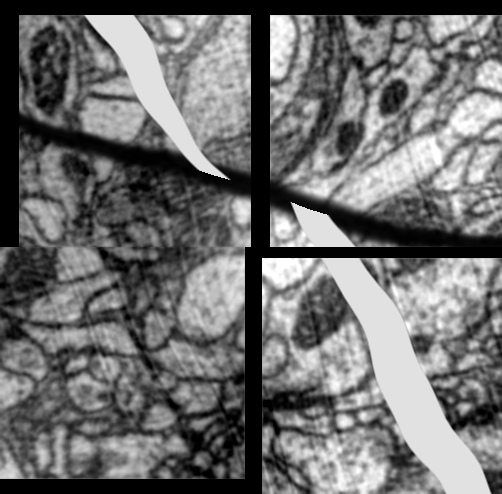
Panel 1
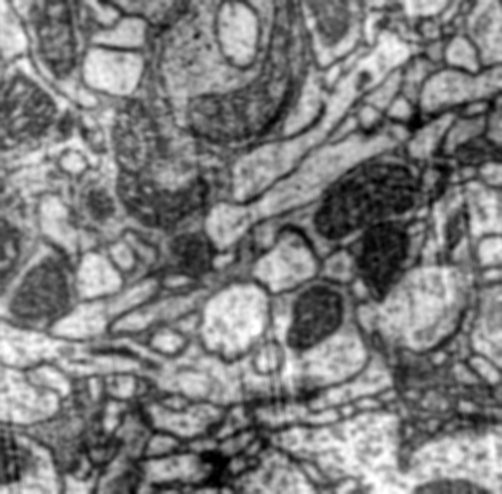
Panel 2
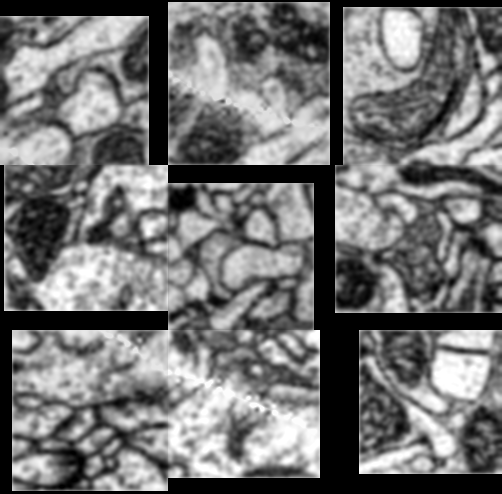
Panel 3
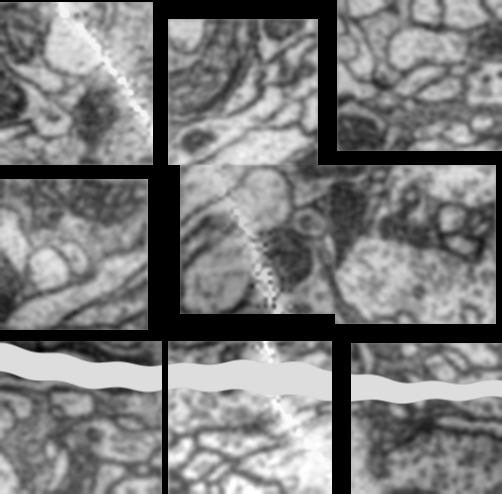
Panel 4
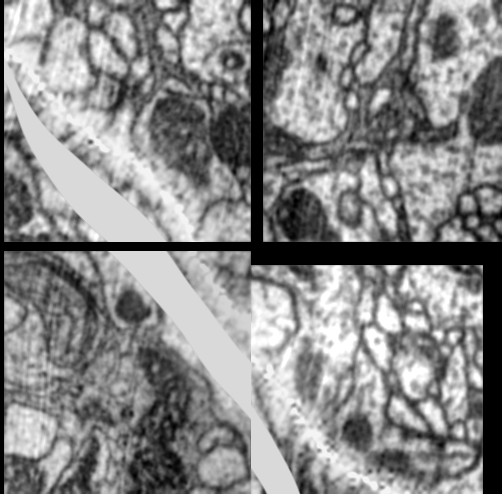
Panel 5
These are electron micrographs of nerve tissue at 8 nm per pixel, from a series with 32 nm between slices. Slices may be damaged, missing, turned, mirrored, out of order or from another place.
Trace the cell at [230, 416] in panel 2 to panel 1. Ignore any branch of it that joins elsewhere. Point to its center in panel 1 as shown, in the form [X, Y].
[233, 393]

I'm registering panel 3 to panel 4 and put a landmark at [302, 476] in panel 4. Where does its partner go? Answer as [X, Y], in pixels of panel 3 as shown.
[170, 442]

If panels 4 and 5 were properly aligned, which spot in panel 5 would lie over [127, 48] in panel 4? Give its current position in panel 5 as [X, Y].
[40, 370]

